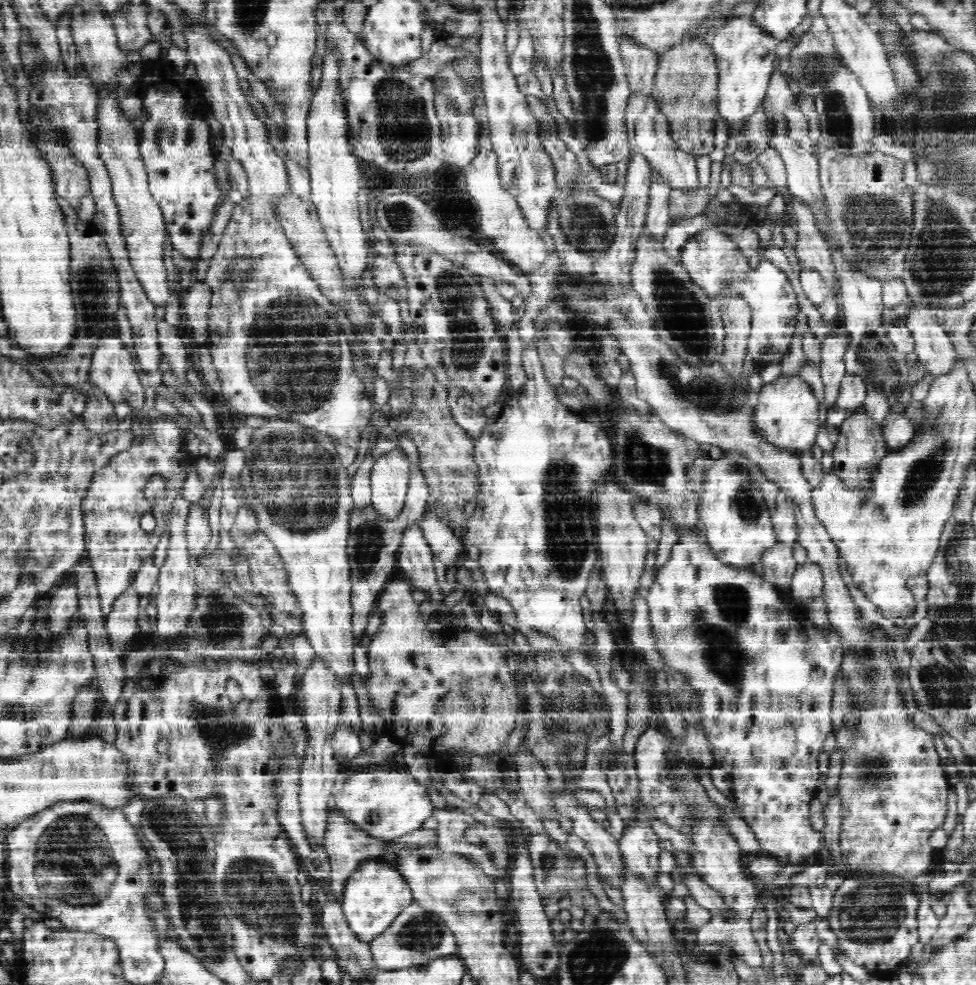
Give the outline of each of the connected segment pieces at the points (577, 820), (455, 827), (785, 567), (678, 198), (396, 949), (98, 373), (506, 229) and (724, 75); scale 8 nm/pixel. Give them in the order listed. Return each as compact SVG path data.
M552 790L552 792L555 794L555 800L557 801L557 806L559 807L561 814L563 817L570 816L573 819L573 832L582 838L584 843L587 844L586 848L594 857L598 880L601 884L604 884L604 886L608 886L608 888L612 888L612 890L622 892L622 890L624 890L624 884L626 884L627 868L619 842L616 842L616 839L610 832L608 832L608 830L606 830L606 825L600 825L591 818L589 814L590 809L580 805L578 800L574 798L573 794L567 792L565 797L560 797L554 790Z
M434 806L430 810L430 817L438 822L438 843L436 845L438 848L444 852L450 852L450 854L463 856L472 863L482 866L484 874L493 880L500 877L498 878L500 881L510 882L508 878L502 880L509 869L497 868L483 848L466 841L464 832L468 828L478 826L478 824L483 825L476 816L472 816L460 808L436 808Z
M779 544L764 556L762 564L764 564L764 572L766 572L765 579L778 586L789 587L799 568L792 546Z
M700 188L700 192L670 190L668 210L671 222L704 215L704 210L709 206L710 200L705 191L705 188Z
M412 901L394 920L394 923L370 943L378 969L408 968L428 964L436 957L448 957L459 951L455 932L440 917L431 914L418 901Z
M104 336L98 342L92 362L92 378L102 386L114 404L127 402L133 408L144 410L146 392L140 378L130 364L130 354L114 336Z
M483 100L479 101L474 116L482 122L480 152L476 154L474 164L468 170L464 170L463 174L465 174L464 186L466 186L469 196L477 203L478 210L480 210L478 213L480 222L482 222L482 232L488 238L492 238L492 244L494 244L496 250L502 252L502 258L506 258L508 262L518 264L522 270L536 268L546 260L548 252L544 250L544 244L542 244L543 241L540 240L540 237L528 228L514 197L502 188L497 169L497 156L492 152L487 137L486 110L483 106Z
M734 17L728 26L724 26L714 35L708 36L707 43L711 46L716 68L718 69L717 116L729 129L729 138L739 139L744 136L748 120L761 110L766 98L769 82L776 60L776 44L778 41L766 36L756 28L751 20L745 22Z

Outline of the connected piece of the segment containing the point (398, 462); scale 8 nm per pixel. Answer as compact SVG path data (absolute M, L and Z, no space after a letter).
M399 447L375 459L371 469L371 501L375 517L397 518L409 488L412 466Z

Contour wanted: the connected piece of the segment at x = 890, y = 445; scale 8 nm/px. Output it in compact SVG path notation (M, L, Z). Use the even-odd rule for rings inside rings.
M900 412L886 416L880 429L880 437L884 441L888 454L900 452L900 450L906 448L916 438L911 422L908 422Z

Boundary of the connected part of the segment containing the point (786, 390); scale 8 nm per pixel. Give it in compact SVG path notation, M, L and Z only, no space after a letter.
M780 378L772 383L766 383L758 390L757 402L752 409L751 432L760 443L768 447L782 451L786 455L799 457L804 453L810 453L810 448L816 446L816 436L820 430L820 406L818 399L814 396L810 385L799 378Z

